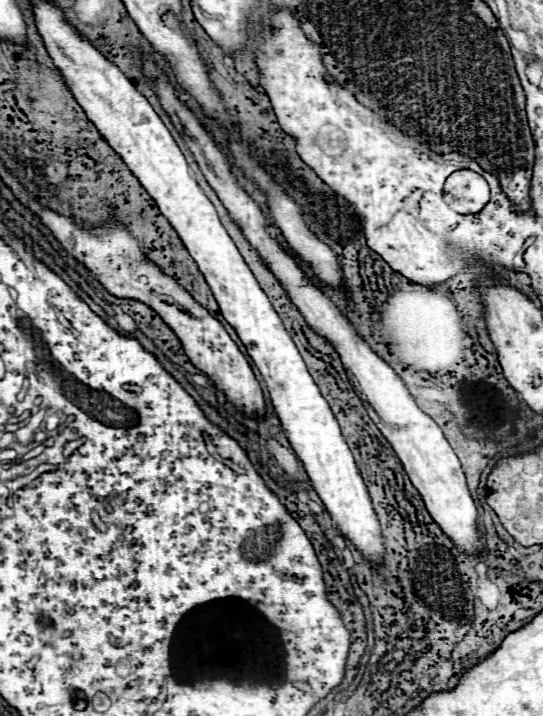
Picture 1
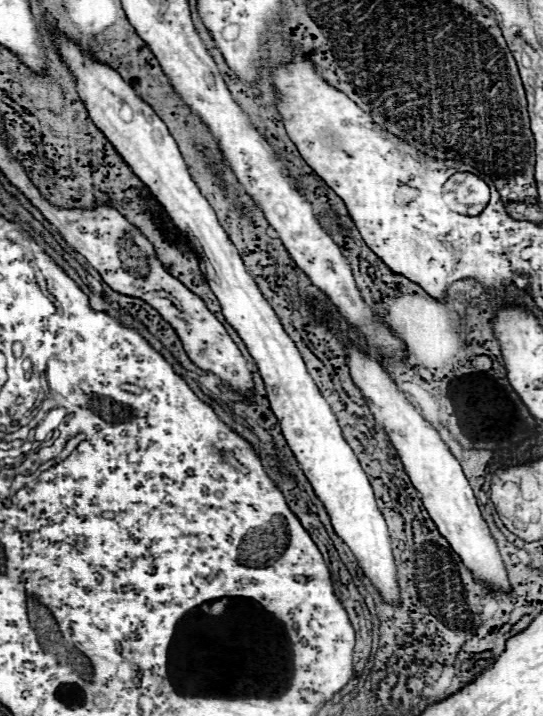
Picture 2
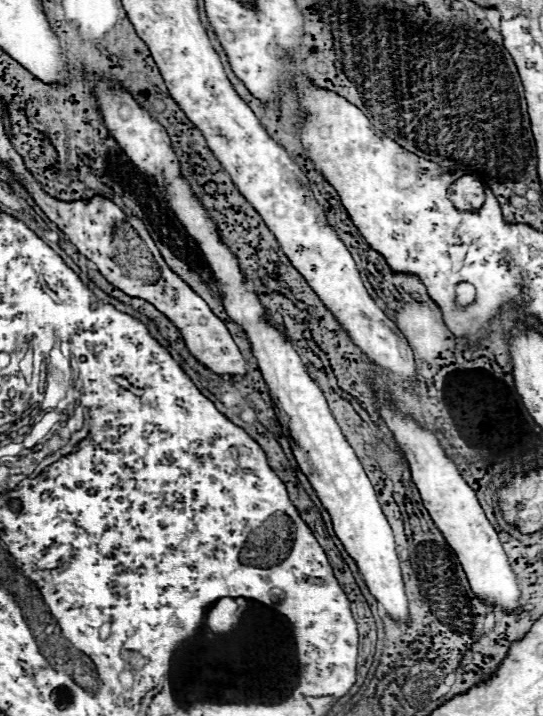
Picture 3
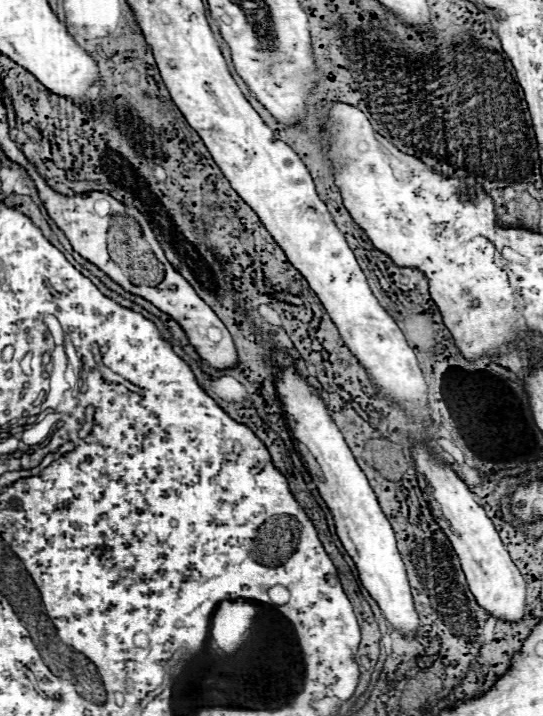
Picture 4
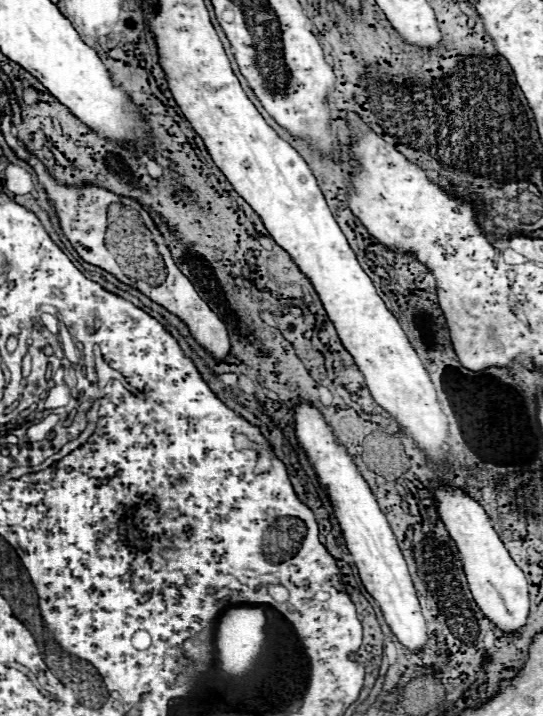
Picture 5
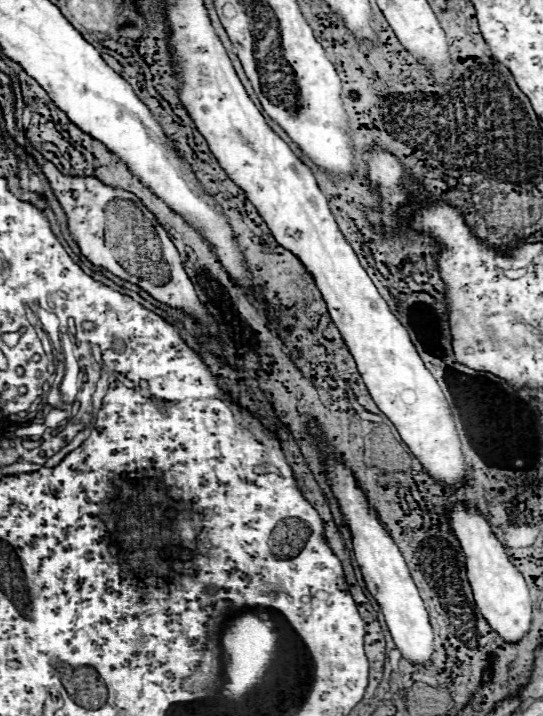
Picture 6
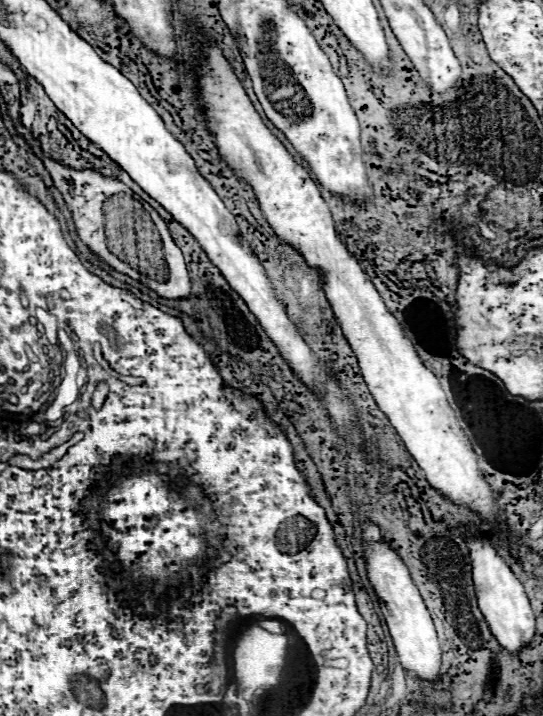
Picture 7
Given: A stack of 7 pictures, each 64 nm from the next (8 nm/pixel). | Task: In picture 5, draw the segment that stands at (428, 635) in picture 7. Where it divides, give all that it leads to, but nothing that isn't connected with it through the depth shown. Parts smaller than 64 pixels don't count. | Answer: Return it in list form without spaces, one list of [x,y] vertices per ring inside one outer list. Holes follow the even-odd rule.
[[[310,404],[294,406],[294,418],[296,418],[298,442],[308,452],[308,458],[314,464],[322,490],[328,494],[334,506],[334,514],[340,522],[346,546],[354,558],[354,564],[358,568],[364,588],[372,594],[372,598],[382,608],[382,614],[392,634],[398,638],[398,642],[412,652],[422,652],[428,642],[426,620],[424,620],[412,578],[408,574],[406,562],[402,558],[402,552],[394,540],[388,520],[384,518],[382,510],[376,504],[376,498],[372,496],[370,488],[366,486],[364,478],[360,476],[358,468],[350,460],[346,450],[336,442],[332,430],[324,422],[324,416],[314,406]]]

